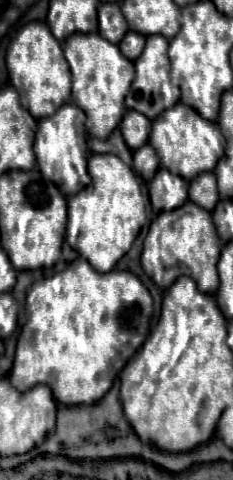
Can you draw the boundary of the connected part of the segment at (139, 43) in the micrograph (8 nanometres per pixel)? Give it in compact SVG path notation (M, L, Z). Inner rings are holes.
M128 31L124 35L124 39L118 43L122 55L126 55L126 59L130 59L130 61L136 61L138 59L138 55L142 53L142 47L144 45L146 45L146 37L144 35L138 35L134 31Z

